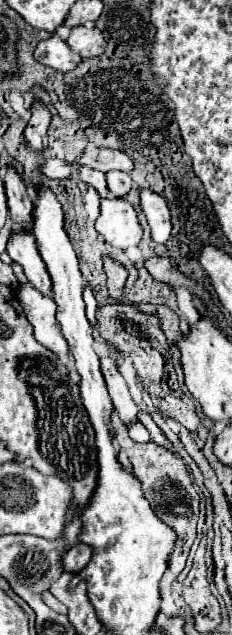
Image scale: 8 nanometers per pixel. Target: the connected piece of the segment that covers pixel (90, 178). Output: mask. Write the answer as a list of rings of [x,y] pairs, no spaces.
[[[82,167],[80,169],[80,179],[88,185],[92,185],[100,197],[106,197],[108,195],[108,187],[106,187],[106,175],[100,173],[100,171],[92,171],[88,167]]]

